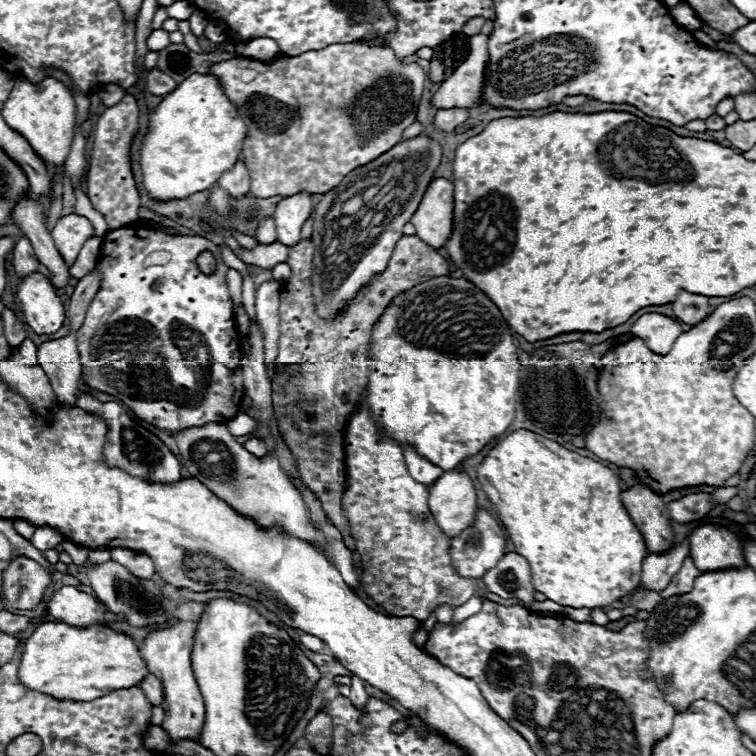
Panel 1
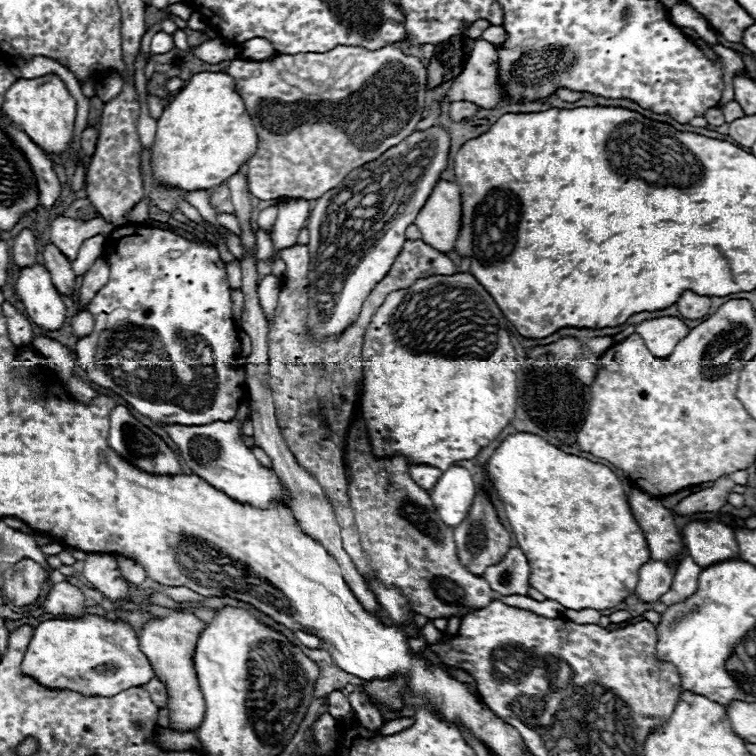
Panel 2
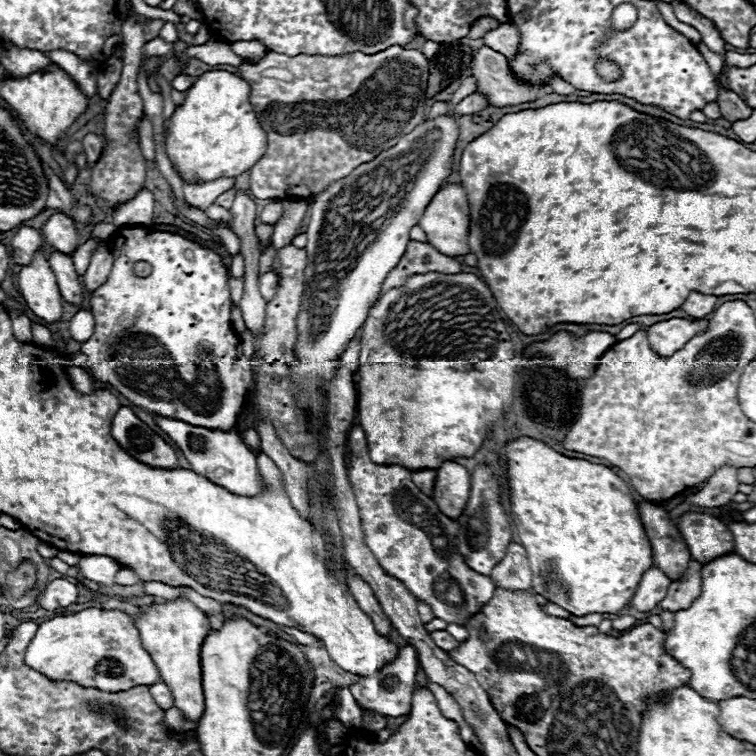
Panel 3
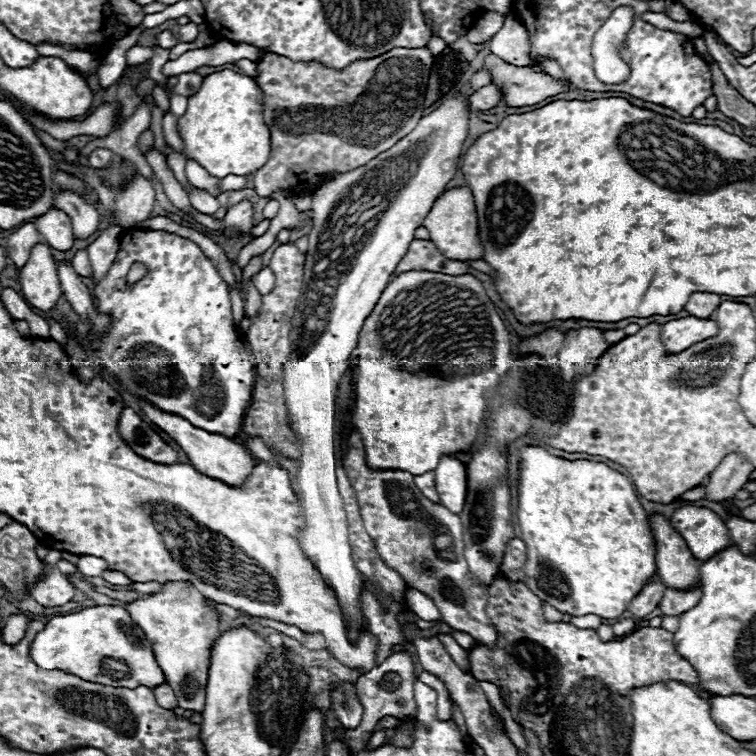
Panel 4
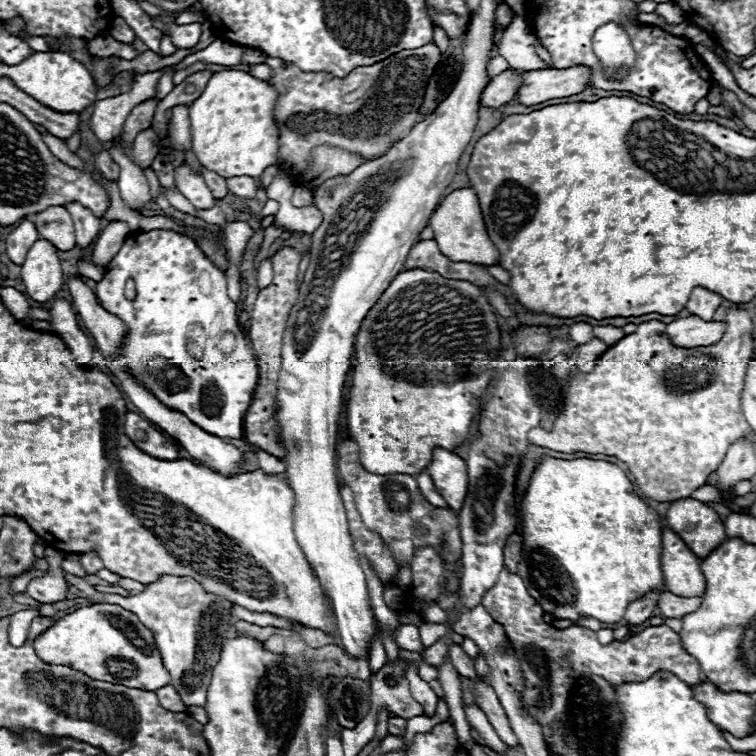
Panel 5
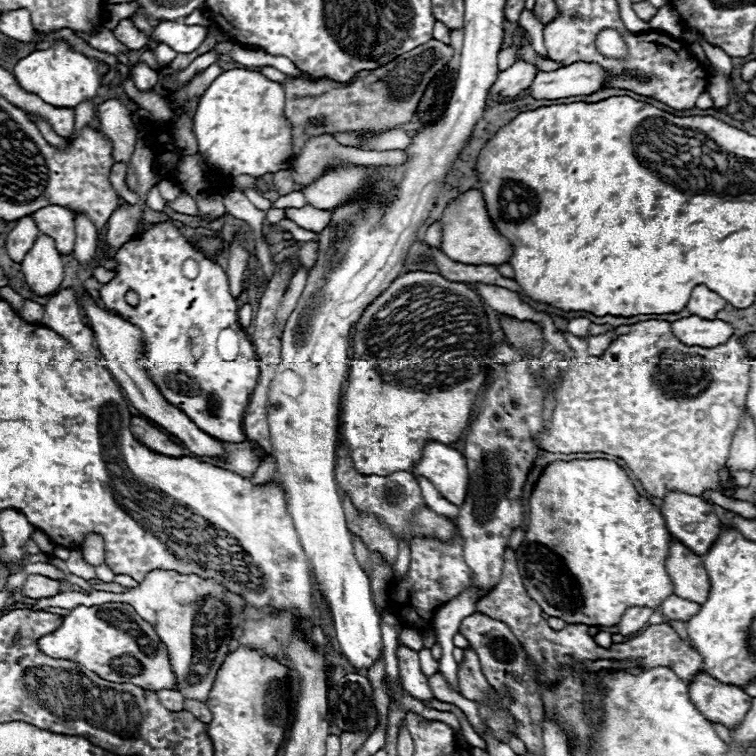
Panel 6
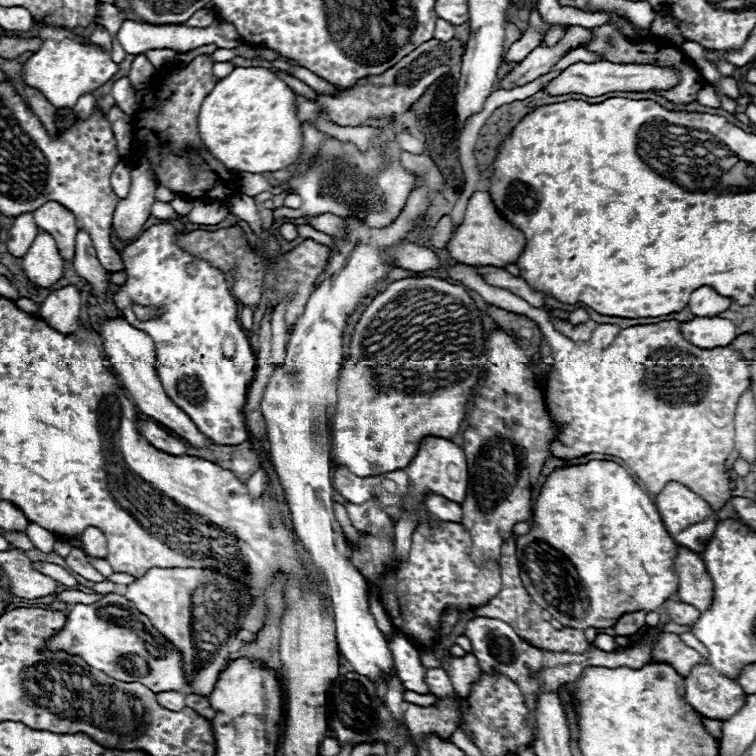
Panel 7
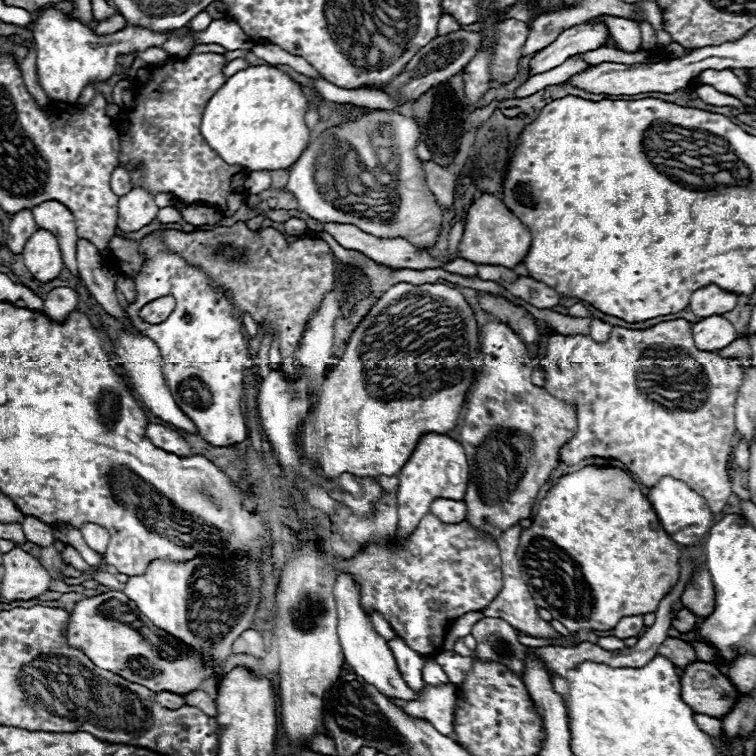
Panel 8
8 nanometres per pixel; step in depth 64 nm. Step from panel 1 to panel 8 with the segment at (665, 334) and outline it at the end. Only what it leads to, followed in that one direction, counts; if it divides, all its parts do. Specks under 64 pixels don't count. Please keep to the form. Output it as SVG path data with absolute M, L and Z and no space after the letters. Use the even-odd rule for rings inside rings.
M722 316L702 318L700 322L692 324L690 330L692 330L694 344L698 346L698 350L704 350L704 352L720 350L720 348L728 346L730 342L734 342L738 336L732 322L728 322Z

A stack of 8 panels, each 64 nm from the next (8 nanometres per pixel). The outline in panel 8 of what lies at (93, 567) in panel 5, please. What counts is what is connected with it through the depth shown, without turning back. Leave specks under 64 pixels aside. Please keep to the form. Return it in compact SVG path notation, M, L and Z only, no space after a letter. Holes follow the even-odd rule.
M84 524L84 526L80 528L80 532L82 532L86 544L88 544L94 552L98 552L98 554L104 554L104 552L106 552L106 546L108 546L110 536L108 536L108 532L106 532L102 526L98 526L98 524Z

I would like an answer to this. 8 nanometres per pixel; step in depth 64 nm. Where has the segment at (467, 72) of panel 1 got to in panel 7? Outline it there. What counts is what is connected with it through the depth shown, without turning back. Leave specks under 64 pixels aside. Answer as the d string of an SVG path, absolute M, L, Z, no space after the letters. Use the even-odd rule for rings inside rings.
M576 62L562 70L554 80L550 80L542 90L550 96L562 94L584 94L584 96L602 96L614 90L630 90L630 92L646 92L646 90L666 90L678 82L678 72L656 66L640 66L640 64L612 64L612 62Z

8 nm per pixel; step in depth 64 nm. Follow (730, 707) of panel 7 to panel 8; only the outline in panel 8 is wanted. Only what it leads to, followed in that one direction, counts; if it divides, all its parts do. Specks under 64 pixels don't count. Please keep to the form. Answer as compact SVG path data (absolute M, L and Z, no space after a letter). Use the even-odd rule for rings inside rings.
M692 662L680 676L682 700L696 712L714 718L730 714L732 706L740 700L740 692L720 672L718 666L708 662Z

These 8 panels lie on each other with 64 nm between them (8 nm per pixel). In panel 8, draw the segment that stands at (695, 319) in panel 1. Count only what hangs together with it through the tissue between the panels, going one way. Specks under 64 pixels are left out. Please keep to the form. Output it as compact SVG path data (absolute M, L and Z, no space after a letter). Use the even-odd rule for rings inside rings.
M710 284L710 286L698 288L692 294L692 298L690 298L690 310L698 318L706 318L706 316L730 312L736 306L736 302L738 302L738 296L736 294L724 292L718 286Z

